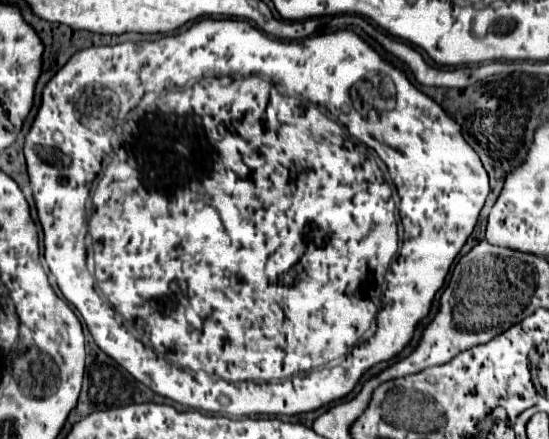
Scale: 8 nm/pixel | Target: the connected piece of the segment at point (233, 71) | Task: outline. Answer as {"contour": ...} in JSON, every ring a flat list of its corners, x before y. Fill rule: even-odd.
{"contour":[[202,18,202,20,194,22,186,32,170,34,170,36,164,36,158,40,122,42,116,46,98,46,98,48,92,46,92,48,78,50,44,86,38,116,34,118,30,132,24,138,24,156,26,156,26,164,28,164,28,176,32,182,32,196,36,202,38,220,40,220,40,226,44,232,44,260,46,260,52,276,56,278,56,284,60,286,62,294,66,296,66,300,82,314,98,348,104,354,108,354,112,360,116,360,138,382,148,386,154,394,174,400,182,408,210,412,210,414,222,414,222,416,230,416,230,418,258,416,258,414,294,416,294,414,314,412,322,406,328,406,334,400,346,398,354,390,358,380,372,366,396,358,414,338,416,326,430,314,434,296,442,288,454,258,460,254,462,246,470,238,470,234,478,222,480,210,486,202,488,190,490,190,488,188,488,174,486,174,478,154,472,150,472,146,468,146,468,142,464,142,464,136,460,134,460,126,456,126,456,122,452,122,452,118,448,118,448,114,430,96,426,96,414,84,410,84,410,80,406,78,406,74,400,68,396,68,392,62,382,58,356,32,336,30,336,32,316,33,300,41,281,40,266,36,266,33,260,32,258,28,248,24,248,20,234,20,234,18,226,18,226,20],[368,72,384,72,386,76,390,76,390,80,396,84,398,98,396,98,396,108,392,111,379,113,374,109,368,112,366,118,362,118,360,112,356,112,352,108,350,86,356,84],[172,86,180,86,176,92,168,92,170,102,172,102,174,128,166,130,166,114,162,114,164,108,160,106,162,96,158,96,154,100,154,104,148,108,136,108,136,104,134,104,134,108,130,108,126,112,124,120,116,122,118,98,128,98,128,104,130,104,132,98,136,98,136,102,138,102,146,92,162,94,164,88,172,88],[326,112,330,112,332,118,328,118],[114,122,116,122,116,126,114,126,116,142,111,145,110,137],[54,134,60,134,62,140,56,140],[113,148,114,154,120,154,120,150,126,150,126,158,124,160,110,158,110,162,106,164,104,174,98,180,98,186,94,190,92,214,88,218,88,236,94,240,96,286,100,286,100,290,104,290,104,296,102,296,96,290,96,286,90,284,90,272,86,268,84,236,86,236,86,216,90,210,88,192,90,192,92,180,101,174,102,163,105,158,111,155],[374,150,380,154,380,158,388,166,394,186,398,188,398,194,402,198,400,200,400,216,402,216,402,224,404,224,404,242,402,242,400,250,398,250,398,224,396,224,396,216,394,216,392,188,384,180,384,172,378,166,378,158,376,158],[148,270,152,270,152,286,156,286,156,294,152,294,152,328,150,330,148,330],[380,302,382,302,382,326,376,326,376,336,362,338,370,330,372,322,376,320,376,310,380,310],[124,326,128,326,128,330,136,330,136,334,140,334,140,338,136,338],[336,358,344,358,344,362,334,368,324,368,328,362,332,362]]}

